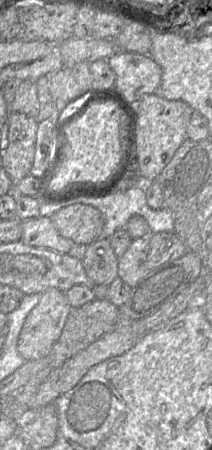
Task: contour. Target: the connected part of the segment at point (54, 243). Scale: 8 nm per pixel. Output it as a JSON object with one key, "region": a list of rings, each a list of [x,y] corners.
{"region":[[[38,216],[21,221],[21,241],[29,246],[49,248],[60,253],[69,253],[75,244],[63,237],[52,220],[46,216]]]}

